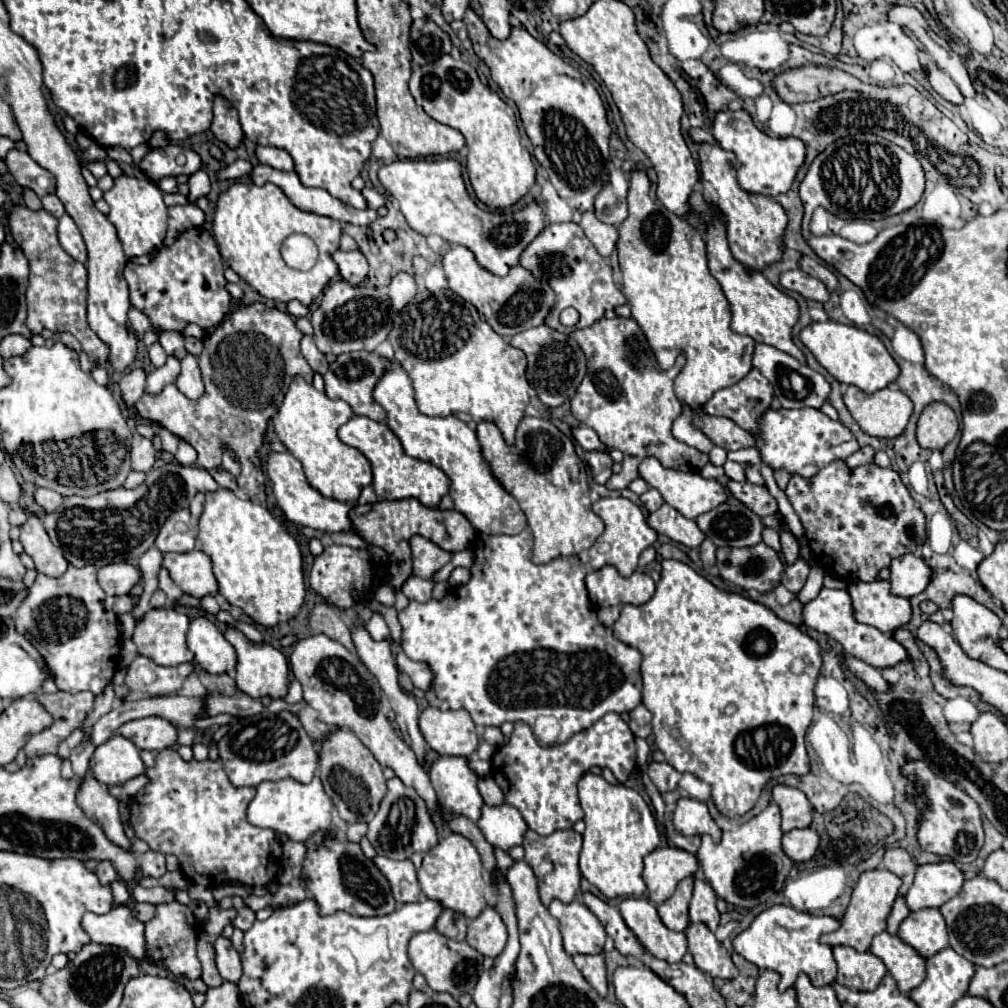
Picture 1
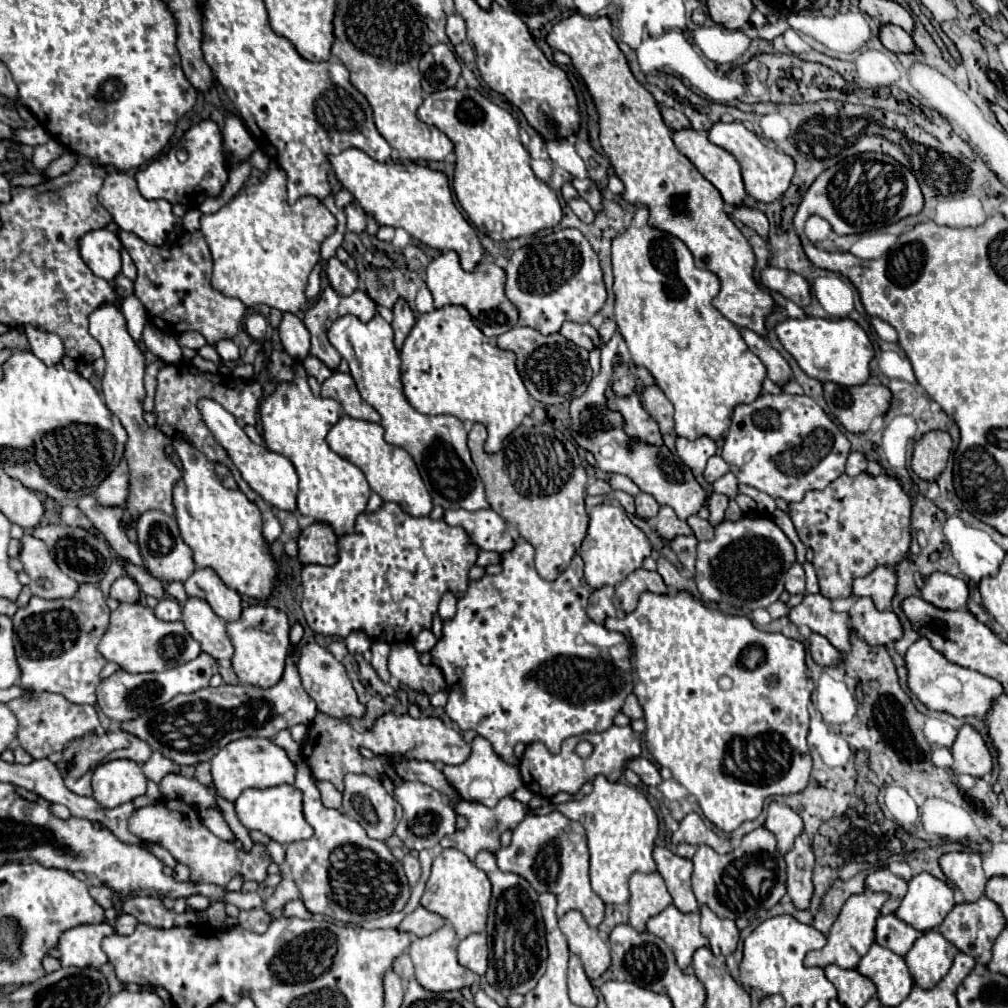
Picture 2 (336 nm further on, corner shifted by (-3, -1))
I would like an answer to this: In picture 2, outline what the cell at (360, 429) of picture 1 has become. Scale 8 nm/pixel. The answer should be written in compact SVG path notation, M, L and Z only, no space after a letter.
M341 416L341 420L329 430L327 444L333 452L337 452L345 460L361 468L371 490L377 492L383 500L401 504L401 508L405 508L405 512L409 512L411 516L429 516L429 512L433 510L431 496L421 480L421 474L413 458L403 448L391 446L383 440L381 424L367 422L367 420L355 420L351 416Z

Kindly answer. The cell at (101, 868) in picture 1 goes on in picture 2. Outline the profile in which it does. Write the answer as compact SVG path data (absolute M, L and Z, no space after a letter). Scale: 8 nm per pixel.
M91 886L89 894L103 906L103 908L111 908L113 906L113 890L107 886Z

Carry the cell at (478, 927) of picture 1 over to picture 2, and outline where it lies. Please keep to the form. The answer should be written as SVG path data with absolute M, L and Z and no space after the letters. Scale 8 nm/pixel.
M471 934L459 944L459 962L465 964L469 970L477 972L479 976L485 974L489 964L489 946L485 934Z

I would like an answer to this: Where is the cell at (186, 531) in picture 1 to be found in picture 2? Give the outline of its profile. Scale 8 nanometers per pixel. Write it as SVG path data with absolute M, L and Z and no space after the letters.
M147 510L141 514L137 522L137 532L139 532L139 550L145 560L145 566L157 580L185 582L191 576L191 572L195 570L195 562L191 556L191 548L181 540L175 516L169 516L161 510Z

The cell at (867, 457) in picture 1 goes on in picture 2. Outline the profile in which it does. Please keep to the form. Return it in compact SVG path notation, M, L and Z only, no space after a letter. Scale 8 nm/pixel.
M851 452L849 458L847 458L847 468L845 468L845 474L847 476L857 476L861 472L867 470L867 458L865 454L861 452Z

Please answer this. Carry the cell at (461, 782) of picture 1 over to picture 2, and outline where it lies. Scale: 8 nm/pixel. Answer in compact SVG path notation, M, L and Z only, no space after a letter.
M477 736L477 738L471 742L471 756L469 756L463 764L445 766L445 768L443 768L443 774L445 774L447 782L455 788L455 792L459 794L459 798L463 798L463 800L471 800L469 784L471 784L473 780L489 780L491 786L493 786L493 794L491 794L489 800L487 800L487 798L481 800L485 806L495 806L501 798L509 796L513 790L517 790L519 786L523 786L523 784L521 784L521 776L519 776L519 772L517 772L517 766L505 764L505 762L493 752L491 744L489 744L485 738L481 738L481 736Z

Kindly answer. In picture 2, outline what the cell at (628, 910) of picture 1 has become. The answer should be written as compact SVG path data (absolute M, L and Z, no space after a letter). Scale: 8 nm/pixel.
M667 906L663 912L649 918L647 930L665 940L681 970L691 964L691 956L697 948L709 944L699 930L699 912L683 914L675 906Z

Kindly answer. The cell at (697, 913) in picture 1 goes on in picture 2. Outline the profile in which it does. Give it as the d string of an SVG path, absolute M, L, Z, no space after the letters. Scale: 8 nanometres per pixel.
M707 904L701 906L701 932L715 956L729 956L737 948L739 930L733 920L719 918Z

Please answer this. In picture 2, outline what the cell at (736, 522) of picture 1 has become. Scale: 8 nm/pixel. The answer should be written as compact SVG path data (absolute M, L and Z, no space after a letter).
M689 516L687 524L691 526L691 530L693 530L693 534L695 534L697 540L713 540L715 528L711 526L709 520L703 520L699 516Z

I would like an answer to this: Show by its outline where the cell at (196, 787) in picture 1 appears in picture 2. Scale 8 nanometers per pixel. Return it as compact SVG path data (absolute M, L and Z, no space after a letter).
M159 800L155 806L143 806L133 812L129 818L129 830L141 840L155 842L171 852L171 856L191 868L191 882L219 884L225 886L231 878L243 876L243 880L263 882L267 878L267 868L271 864L265 844L253 844L251 850L245 850L243 844L235 840L217 838L207 826L201 826L195 806L183 800Z

